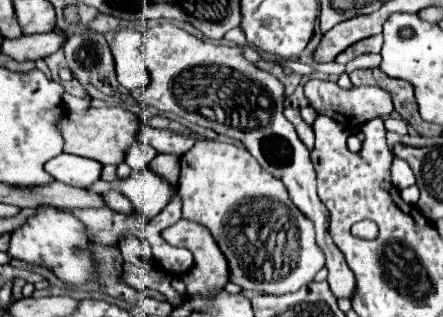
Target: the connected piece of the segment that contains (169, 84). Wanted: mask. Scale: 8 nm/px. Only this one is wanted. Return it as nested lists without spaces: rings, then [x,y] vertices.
[[[168,22],[144,30],[142,54],[152,78],[146,86],[132,90],[132,96],[154,110],[174,112],[216,134],[240,140],[264,170],[284,182],[292,202],[316,224],[316,244],[326,254],[328,284],[338,298],[352,298],[356,280],[346,266],[344,254],[330,238],[328,210],[320,204],[316,194],[310,150],[298,138],[294,126],[284,120],[284,84],[270,72],[250,64],[238,46],[204,42],[206,37],[188,22],[183,23],[182,28]]]

